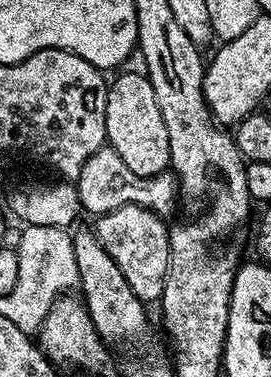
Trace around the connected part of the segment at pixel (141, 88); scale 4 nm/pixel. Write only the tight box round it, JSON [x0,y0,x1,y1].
[106,71,170,176]

